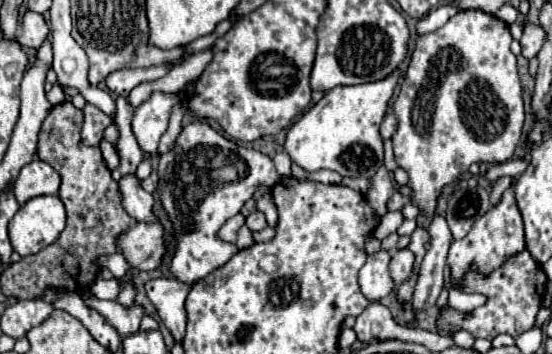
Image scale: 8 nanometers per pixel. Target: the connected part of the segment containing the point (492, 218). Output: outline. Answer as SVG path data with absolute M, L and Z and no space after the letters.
M510 187L510 189L506 189L502 201L498 205L494 205L486 215L482 215L464 239L452 241L450 251L448 251L448 265L452 269L452 283L454 285L460 283L460 279L464 277L466 269L472 263L476 263L478 269L484 275L488 275L490 271L500 267L506 257L510 257L514 253L520 253L522 249L524 249L524 225L522 225L522 215L516 207L514 187Z

